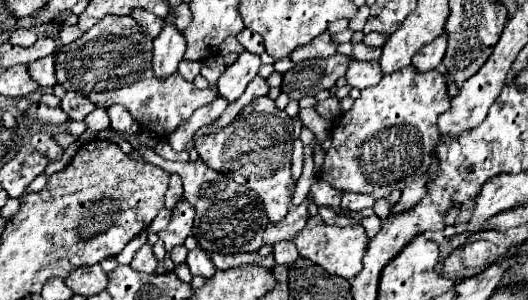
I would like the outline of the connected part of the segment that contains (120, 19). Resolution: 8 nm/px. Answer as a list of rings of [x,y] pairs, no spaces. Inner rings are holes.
[[[105,16],[99,20],[89,32],[85,32],[79,40],[63,46],[55,54],[55,72],[57,72],[57,84],[61,84],[65,90],[73,90],[81,96],[87,96],[95,106],[103,108],[103,102],[119,102],[123,104],[133,120],[139,122],[141,130],[155,134],[157,138],[165,140],[181,122],[185,122],[199,106],[211,104],[211,100],[217,98],[217,92],[207,88],[199,90],[179,74],[167,76],[167,80],[159,80],[151,72],[151,48],[153,40],[151,36],[135,22],[131,16]]]

